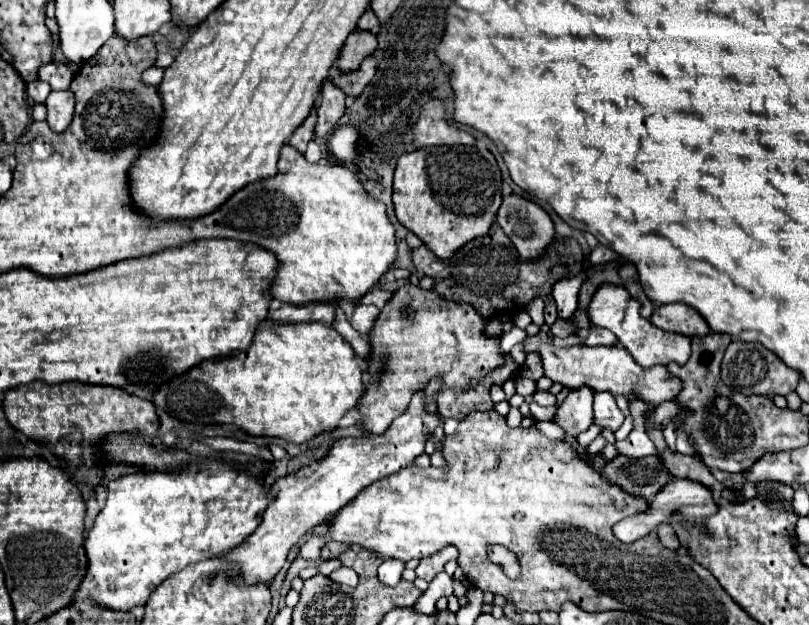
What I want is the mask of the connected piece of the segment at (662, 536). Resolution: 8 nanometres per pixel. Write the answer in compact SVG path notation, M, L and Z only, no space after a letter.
M661 524L657 528L657 536L659 536L659 542L663 546L667 546L671 550L677 550L679 548L679 540L677 540L677 536L675 536L675 532L673 532L673 528L669 524Z

